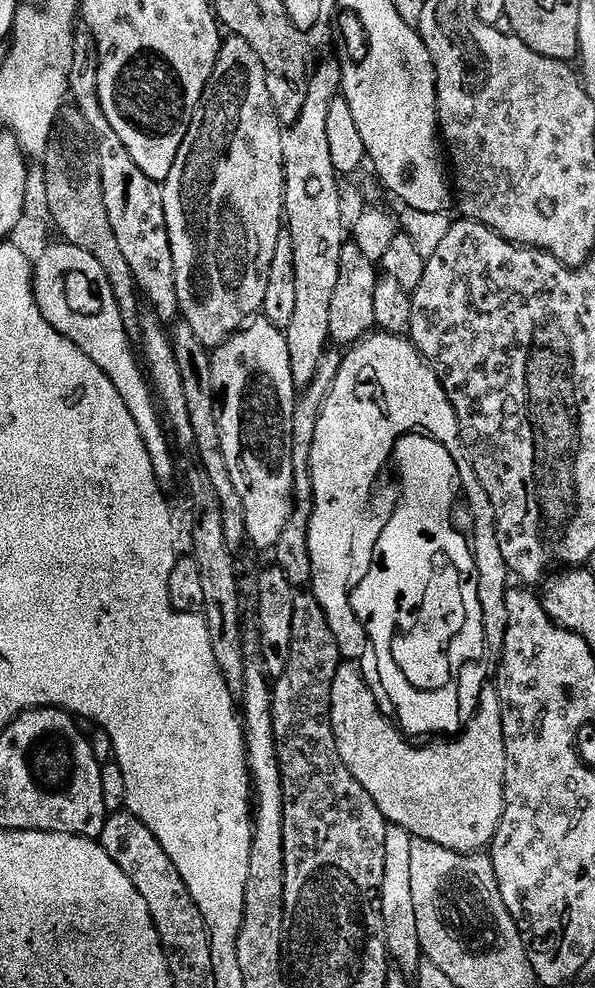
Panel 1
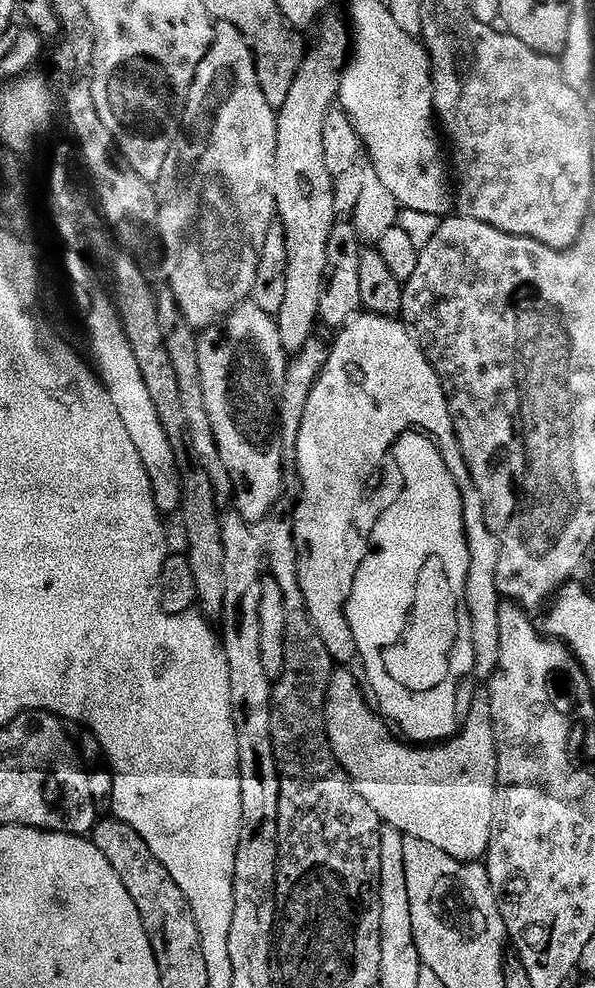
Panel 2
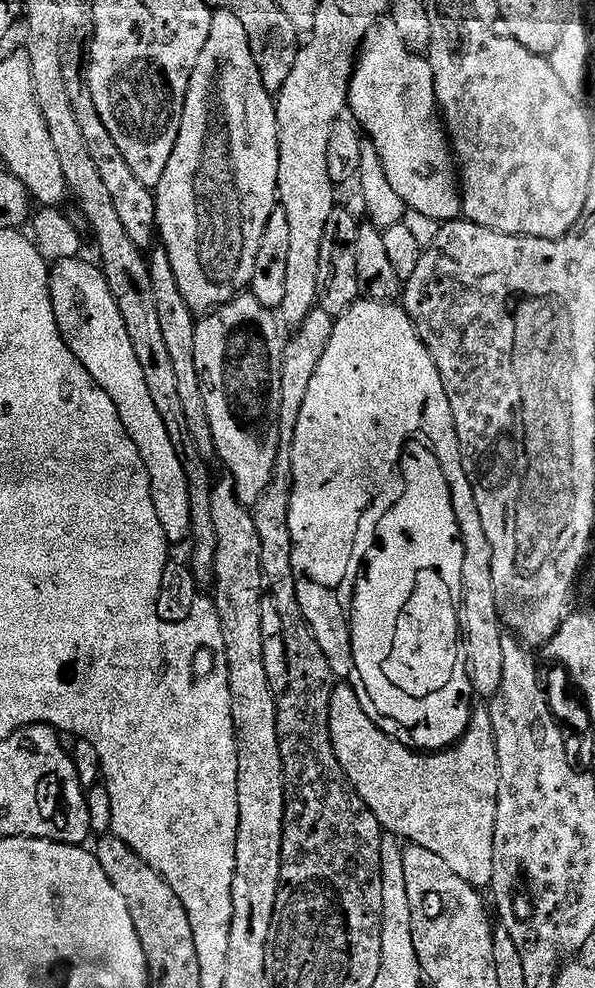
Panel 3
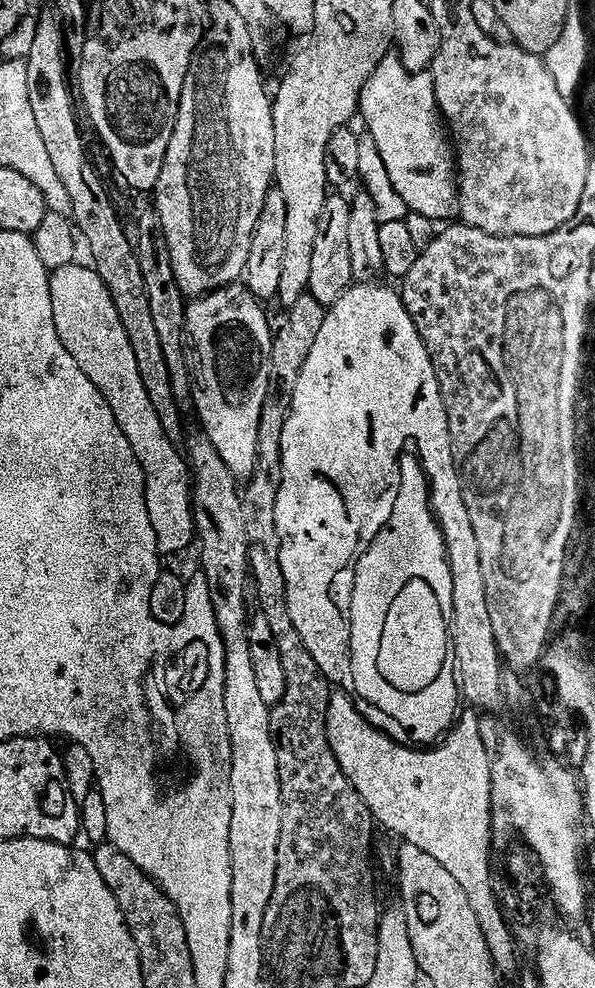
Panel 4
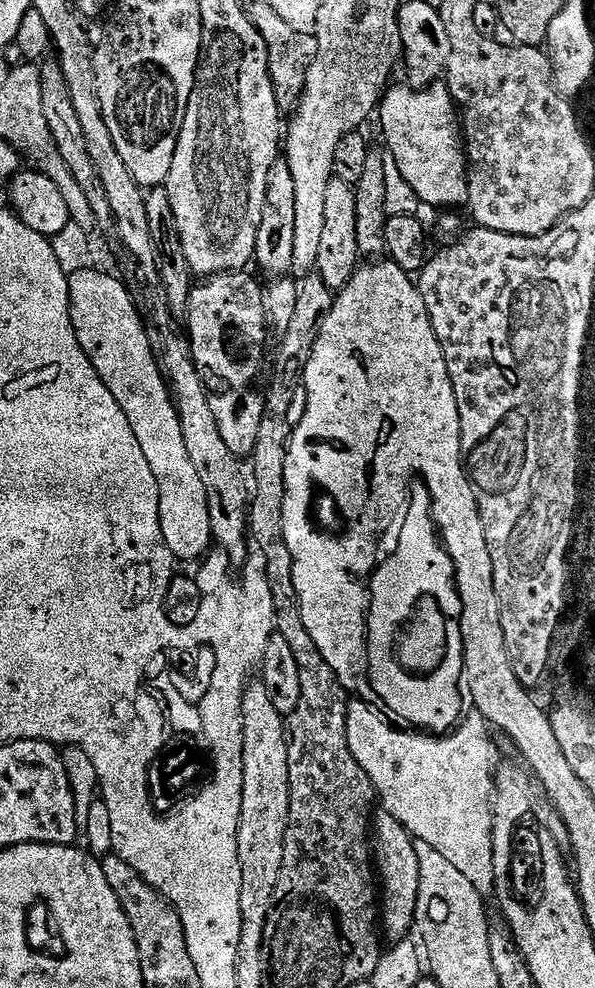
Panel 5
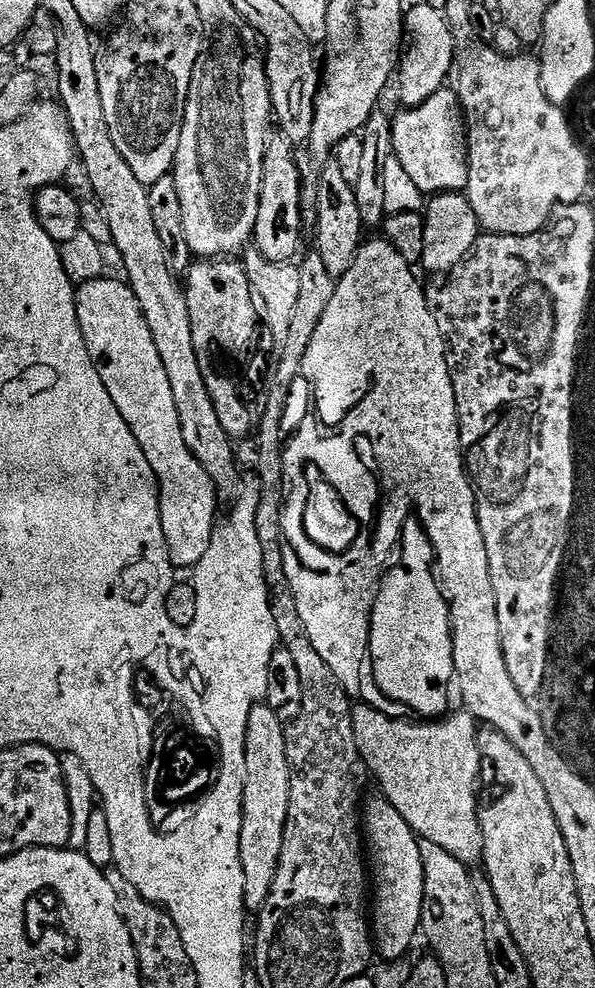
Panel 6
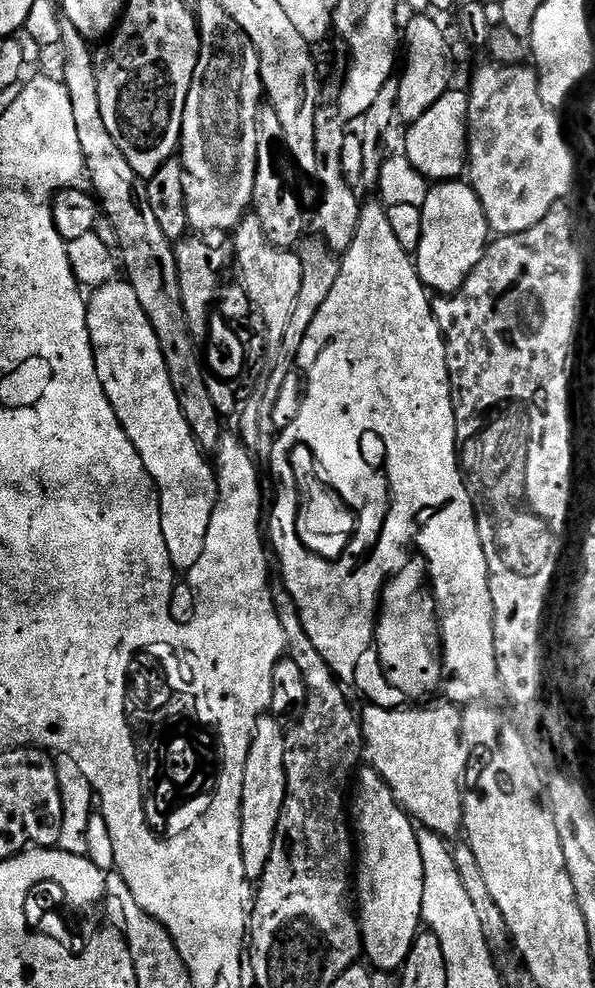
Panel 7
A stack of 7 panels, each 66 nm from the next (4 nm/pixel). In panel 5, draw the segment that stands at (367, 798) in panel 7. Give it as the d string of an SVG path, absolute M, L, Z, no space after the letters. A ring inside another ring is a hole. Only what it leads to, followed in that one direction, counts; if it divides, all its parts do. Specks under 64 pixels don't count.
M381 811L379 813L380 817L377 818L375 817L374 820L374 864L375 867L378 869L378 880L379 883L382 885L382 928L383 931L386 933L388 931L388 936L390 938L389 941L392 942L400 942L405 939L404 936L407 934L409 931L410 933L413 931L414 925L416 923L416 903L418 902L418 894L421 892L420 891L420 866L418 864L418 854L416 853L416 840L411 836L410 833L402 826L398 821L393 818L390 813Z

